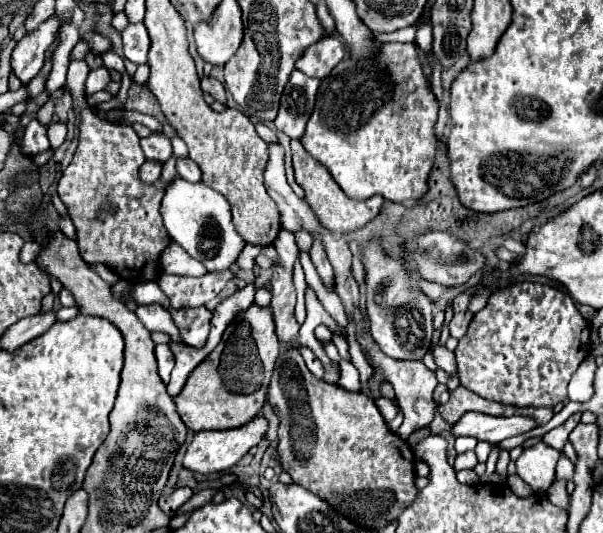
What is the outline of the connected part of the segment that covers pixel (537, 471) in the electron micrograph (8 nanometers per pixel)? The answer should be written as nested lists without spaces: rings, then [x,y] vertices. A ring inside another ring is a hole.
[[[539,442],[531,448],[525,448],[517,458],[517,474],[533,488],[533,492],[547,492],[551,482],[555,480],[557,460],[559,452]]]

